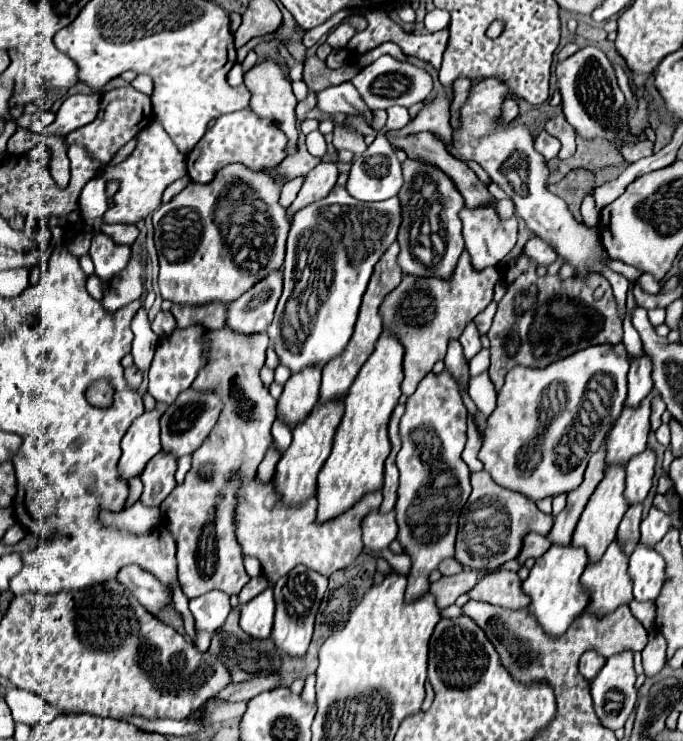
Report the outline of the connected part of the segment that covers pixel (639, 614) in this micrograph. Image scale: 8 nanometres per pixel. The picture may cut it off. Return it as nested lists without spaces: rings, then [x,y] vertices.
[[[632,600],[630,609],[632,609],[634,617],[646,627],[646,631],[654,631],[654,617],[656,617],[656,605],[654,605],[654,601]]]

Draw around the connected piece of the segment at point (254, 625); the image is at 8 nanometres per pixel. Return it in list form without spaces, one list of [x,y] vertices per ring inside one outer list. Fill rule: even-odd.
[[[272,589],[262,591],[246,605],[240,605],[240,627],[254,639],[268,639],[274,621],[274,597]]]

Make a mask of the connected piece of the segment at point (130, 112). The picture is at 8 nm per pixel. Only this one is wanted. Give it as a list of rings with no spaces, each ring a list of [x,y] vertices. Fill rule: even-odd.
[[[126,85],[104,93],[98,117],[88,125],[70,131],[70,135],[66,135],[66,143],[84,147],[96,163],[110,163],[112,157],[120,151],[120,147],[124,147],[132,137],[136,137],[148,123],[152,123],[150,97],[146,93],[136,91],[132,85]]]

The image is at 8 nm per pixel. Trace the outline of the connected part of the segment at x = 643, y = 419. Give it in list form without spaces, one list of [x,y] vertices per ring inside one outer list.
[[[650,393],[636,409],[624,409],[622,415],[616,419],[614,427],[608,433],[606,443],[606,469],[612,465],[626,465],[634,455],[642,453],[646,449],[646,439],[650,433],[650,401],[656,393]]]

